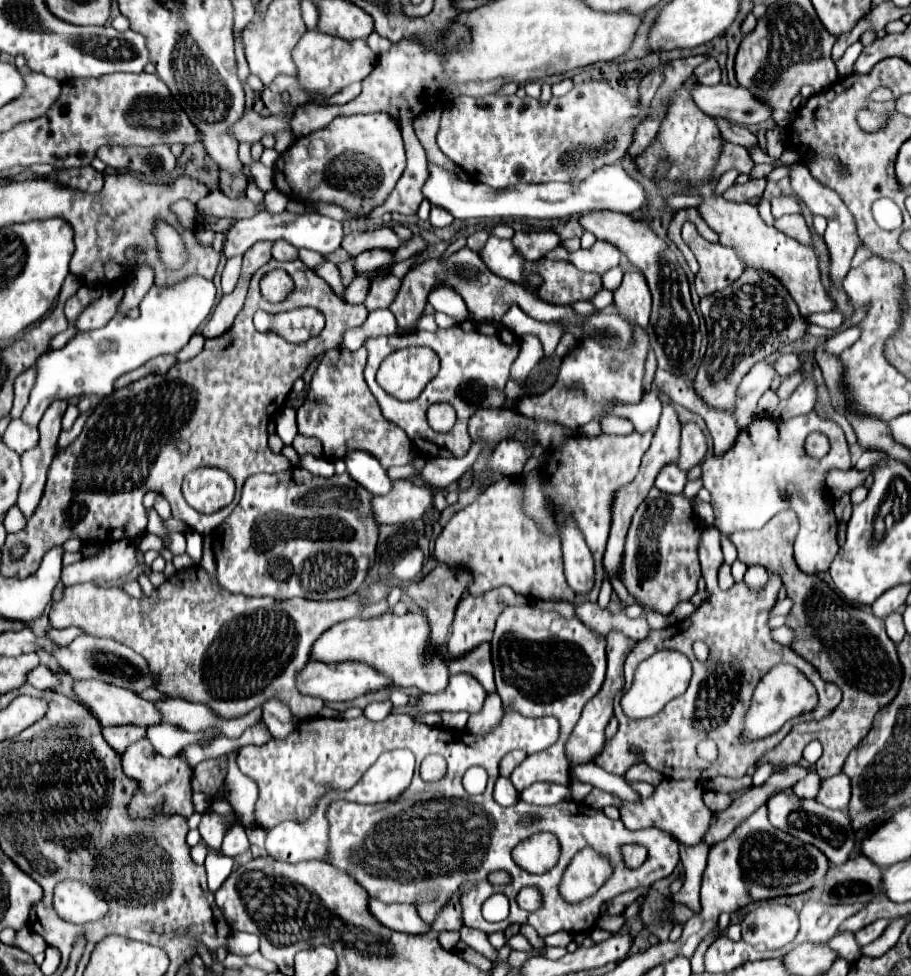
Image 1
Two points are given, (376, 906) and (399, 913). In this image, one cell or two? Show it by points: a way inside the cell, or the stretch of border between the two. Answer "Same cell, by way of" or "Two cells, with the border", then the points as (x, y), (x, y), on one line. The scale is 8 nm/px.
Same cell, by way of (387, 913)

